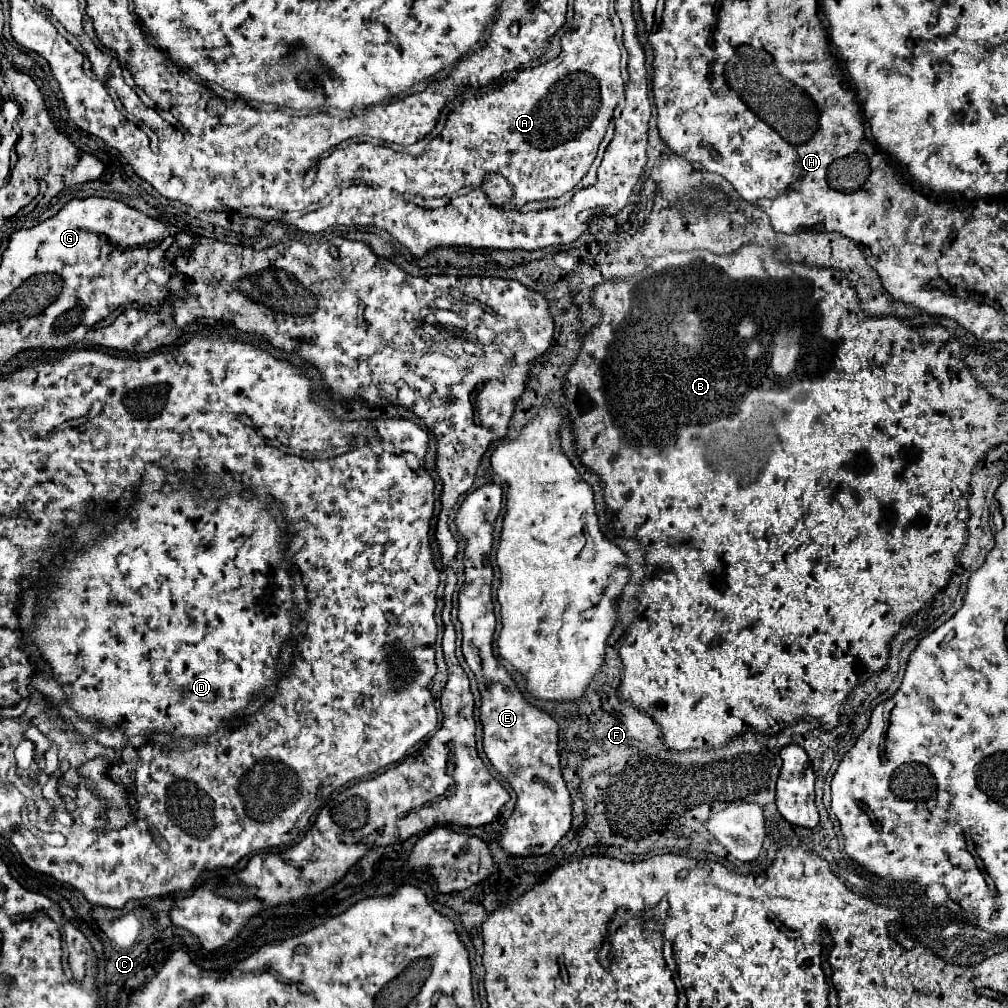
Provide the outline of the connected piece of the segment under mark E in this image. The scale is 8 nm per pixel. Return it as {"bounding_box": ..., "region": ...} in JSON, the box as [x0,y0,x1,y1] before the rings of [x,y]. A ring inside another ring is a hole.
{"bounding_box":[457,485,571,857],"region":[[[483,485],[471,491],[457,511],[457,531],[467,539],[465,581],[459,591],[459,621],[463,627],[463,657],[481,681],[481,723],[483,749],[491,765],[507,779],[517,793],[517,803],[501,827],[501,849],[515,857],[549,853],[571,827],[571,797],[559,771],[557,721],[531,705],[517,689],[509,671],[493,655],[495,613],[491,601],[493,567],[489,553],[493,547],[493,523],[501,511],[503,491],[499,485]]]}

